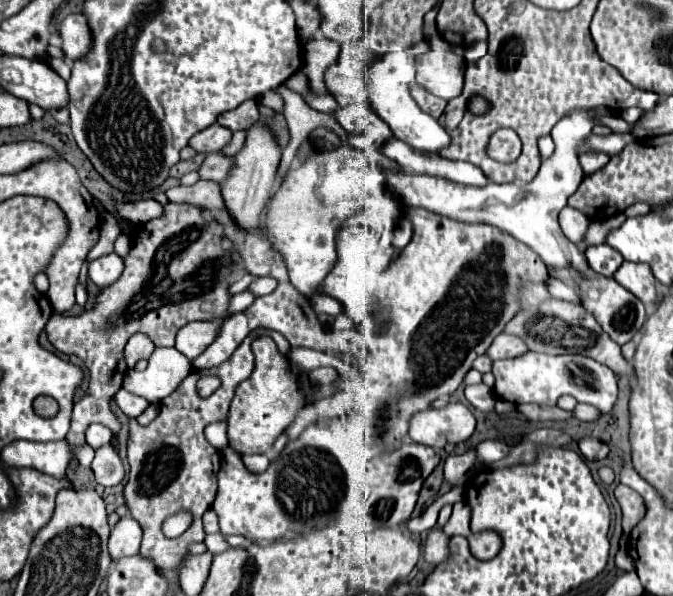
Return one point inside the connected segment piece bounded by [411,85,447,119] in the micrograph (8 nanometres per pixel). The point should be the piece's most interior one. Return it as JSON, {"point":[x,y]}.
{"point":[429,104]}

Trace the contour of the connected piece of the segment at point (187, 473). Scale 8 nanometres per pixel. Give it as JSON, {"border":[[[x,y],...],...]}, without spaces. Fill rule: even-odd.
{"border":[[[258,329],[249,334],[249,337],[239,345],[239,349],[233,353],[231,359],[225,363],[211,367],[211,369],[201,369],[189,373],[181,385],[161,401],[161,411],[157,419],[141,427],[137,419],[129,418],[129,483],[125,485],[125,501],[127,507],[133,515],[133,519],[139,521],[143,529],[143,541],[139,555],[145,555],[145,559],[151,559],[155,567],[159,569],[175,569],[187,555],[187,545],[189,543],[199,543],[205,539],[203,531],[203,513],[213,505],[215,491],[217,491],[217,471],[221,465],[221,455],[219,451],[205,439],[203,429],[209,423],[225,419],[225,413],[229,411],[229,399],[233,399],[235,387],[245,381],[253,369],[255,369],[255,355],[251,351],[251,343],[257,337],[257,333],[270,332],[270,337],[275,341],[277,349],[281,355],[289,353],[289,343],[285,337],[277,335],[275,331]],[[205,375],[217,375],[221,377],[223,385],[207,399],[199,397],[195,391],[195,385],[201,377]],[[181,509],[189,509],[195,515],[195,523],[177,539],[167,539],[161,531],[163,521]]]}

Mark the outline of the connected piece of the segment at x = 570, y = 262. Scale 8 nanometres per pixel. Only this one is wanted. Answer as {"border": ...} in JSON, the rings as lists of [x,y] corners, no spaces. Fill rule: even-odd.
{"border":[[[607,107],[575,109],[575,111],[567,113],[563,119],[559,119],[557,127],[553,127],[553,131],[551,131],[551,137],[557,145],[555,153],[547,161],[541,163],[537,177],[529,183],[503,183],[503,185],[487,183],[485,187],[467,187],[467,185],[459,185],[449,179],[441,179],[441,177],[433,177],[433,175],[411,175],[405,171],[391,171],[391,169],[375,167],[375,171],[379,169],[379,181],[383,183],[385,191],[391,193],[395,199],[389,197],[389,217],[369,219],[365,223],[367,223],[367,227],[373,227],[375,233],[389,233],[401,217],[401,205],[397,203],[397,201],[401,201],[403,205],[423,207],[427,211],[445,215],[455,221],[495,225],[495,227],[511,233],[515,239],[523,241],[525,245],[529,245],[533,251],[537,251],[537,255],[541,255],[545,265],[577,267],[585,275],[589,275],[591,269],[589,269],[585,257],[581,255],[577,245],[573,245],[563,235],[563,231],[557,223],[557,215],[567,205],[569,195],[573,195],[577,191],[579,183],[585,177],[575,151],[577,151],[579,143],[591,133],[595,119],[603,117],[603,115],[609,115]]]}

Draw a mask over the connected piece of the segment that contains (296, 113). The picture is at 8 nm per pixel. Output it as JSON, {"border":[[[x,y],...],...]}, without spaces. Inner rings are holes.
{"border":[[[281,85],[281,87],[277,87],[277,93],[279,93],[281,99],[283,99],[283,115],[285,115],[285,119],[287,119],[289,131],[291,131],[291,141],[289,141],[289,145],[283,149],[283,159],[281,159],[281,167],[279,167],[279,173],[285,173],[285,171],[291,167],[291,163],[293,163],[293,159],[295,159],[301,143],[309,137],[309,133],[311,133],[313,129],[317,129],[319,125],[323,125],[323,127],[333,129],[333,131],[341,137],[341,129],[343,129],[343,127],[335,121],[333,115],[317,113],[315,109],[311,109],[311,107],[301,99],[301,95],[295,93],[293,89]]]}

